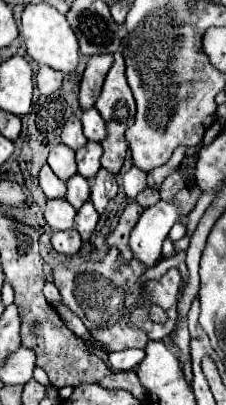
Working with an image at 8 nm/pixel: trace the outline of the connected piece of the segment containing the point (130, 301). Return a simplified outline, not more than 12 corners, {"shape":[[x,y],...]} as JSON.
{"shape":[[104,259],[56,269],[62,303],[108,351],[144,349],[128,327],[146,269],[134,259],[114,273]]}

